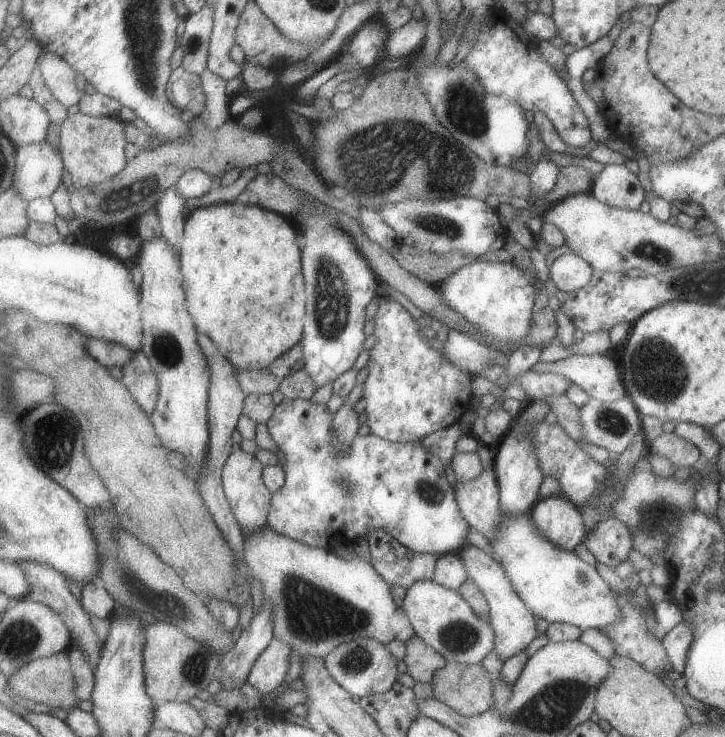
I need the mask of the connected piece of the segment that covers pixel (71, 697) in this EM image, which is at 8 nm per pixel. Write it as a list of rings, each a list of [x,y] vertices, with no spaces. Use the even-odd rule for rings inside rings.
[[[69,650],[55,654],[55,656],[33,660],[31,664],[25,664],[23,668],[19,668],[13,674],[13,678],[8,679],[8,682],[19,696],[29,698],[35,703],[63,708],[70,712],[73,708],[77,708],[77,704],[81,702],[77,698],[77,682],[75,681],[75,674],[73,674]]]

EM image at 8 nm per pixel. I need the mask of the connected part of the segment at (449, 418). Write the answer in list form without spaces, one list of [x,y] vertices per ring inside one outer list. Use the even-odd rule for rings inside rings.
[[[383,292],[380,297],[380,303],[378,306],[378,312],[374,317],[375,328],[374,328],[374,336],[376,336],[376,343],[370,350],[370,359],[368,362],[368,377],[364,382],[364,389],[362,390],[362,396],[366,401],[366,412],[368,416],[366,418],[368,426],[370,427],[370,432],[373,434],[377,434],[377,436],[381,436],[381,438],[385,438],[394,443],[407,444],[407,442],[420,442],[427,436],[432,435],[434,432],[443,430],[444,428],[449,428],[449,426],[453,426],[455,422],[460,422],[461,416],[465,414],[471,408],[471,402],[475,398],[473,394],[473,380],[474,376],[469,374],[469,372],[465,372],[465,370],[461,370],[459,366],[455,366],[443,352],[440,352],[439,349],[433,348],[429,343],[429,338],[425,338],[423,334],[421,334],[421,330],[419,330],[419,324],[417,324],[417,318],[403,306],[399,302],[395,301],[391,297],[386,296]]]

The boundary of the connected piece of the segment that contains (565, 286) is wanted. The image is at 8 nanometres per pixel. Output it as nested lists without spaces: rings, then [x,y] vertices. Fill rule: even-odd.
[[[563,253],[558,256],[548,265],[548,270],[560,295],[585,286],[593,274],[589,264],[575,253]]]

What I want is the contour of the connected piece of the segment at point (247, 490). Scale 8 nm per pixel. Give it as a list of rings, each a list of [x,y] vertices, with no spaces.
[[[237,448],[229,455],[227,464],[223,469],[224,490],[231,502],[231,508],[241,524],[244,532],[253,534],[255,530],[262,532],[268,526],[269,510],[272,504],[273,493],[263,482],[263,470],[266,466],[261,464],[261,460],[241,448]]]

